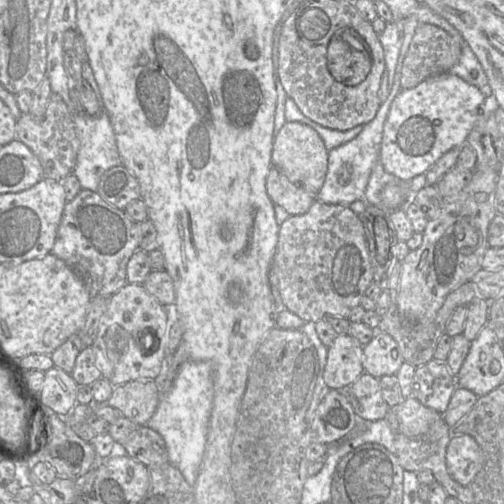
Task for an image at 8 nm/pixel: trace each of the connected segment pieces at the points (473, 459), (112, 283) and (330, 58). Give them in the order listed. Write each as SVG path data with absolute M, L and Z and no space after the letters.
M453 435L446 450L448 473L460 485L468 486L483 466L484 455L469 435Z
M81 189L77 196L65 204L51 254L55 255L83 282L91 298L116 293L127 284L126 268L131 256L140 249L140 223L131 220L124 209L107 203L97 192Z
M342 28L336 31L328 45L327 66L330 74L337 82L345 86L357 86L370 73L372 58L361 42L350 34L350 29Z

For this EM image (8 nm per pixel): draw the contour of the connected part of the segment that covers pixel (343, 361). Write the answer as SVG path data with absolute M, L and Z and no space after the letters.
M350 334L337 335L327 351L324 369L326 386L344 390L363 373L363 345Z

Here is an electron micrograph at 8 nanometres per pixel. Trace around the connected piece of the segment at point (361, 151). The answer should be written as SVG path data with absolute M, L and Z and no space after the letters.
M415 14L406 17L402 21L394 21L394 22L399 23L399 29L400 29L401 37L402 37L402 45L401 45L400 54L399 54L398 61L397 61L397 66L396 66L396 71L395 71L394 78L393 78L393 84L392 84L391 91L390 91L387 99L383 103L381 103L376 116L370 122L365 124L365 126L363 127L363 129L359 133L359 135L357 135L351 141L349 141L341 146L338 146L328 152L328 169L327 169L327 173L326 173L326 178L325 178L322 188L320 189L320 191L318 192L318 194L316 196L316 199L323 203L350 205L354 201L364 200L364 194L366 191L366 187L367 187L368 180L371 175L372 169L373 169L375 163L379 161L382 135L383 135L383 127L384 127L385 120L387 118L390 106L391 106L394 98L398 95L398 93L402 89L401 84L400 84L400 79L401 79L401 69L403 66L403 61L408 53L409 46L410 46L412 38L415 34L416 28L419 25L419 21Z

